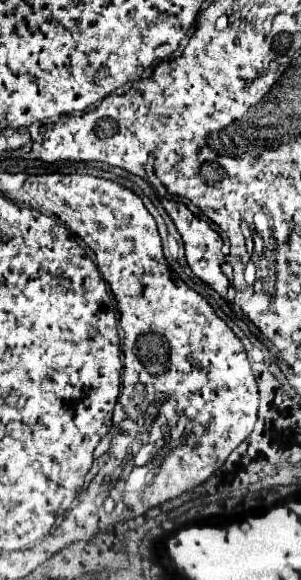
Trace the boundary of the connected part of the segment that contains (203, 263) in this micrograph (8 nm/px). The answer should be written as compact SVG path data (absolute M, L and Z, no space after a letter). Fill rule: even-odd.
M163 198L160 199L165 212L173 220L173 224L177 226L177 230L179 230L183 242L185 242L185 258L187 258L187 264L193 270L193 274L197 278L201 278L205 284L209 284L215 292L225 294L225 290L229 288L229 280L221 272L221 264L223 264L223 254L221 254L223 240L221 240L221 236L209 226L209 222L201 214L193 214L193 210L189 210L187 202L181 202L181 200L175 198L175 206L169 206L168 201L164 201Z

